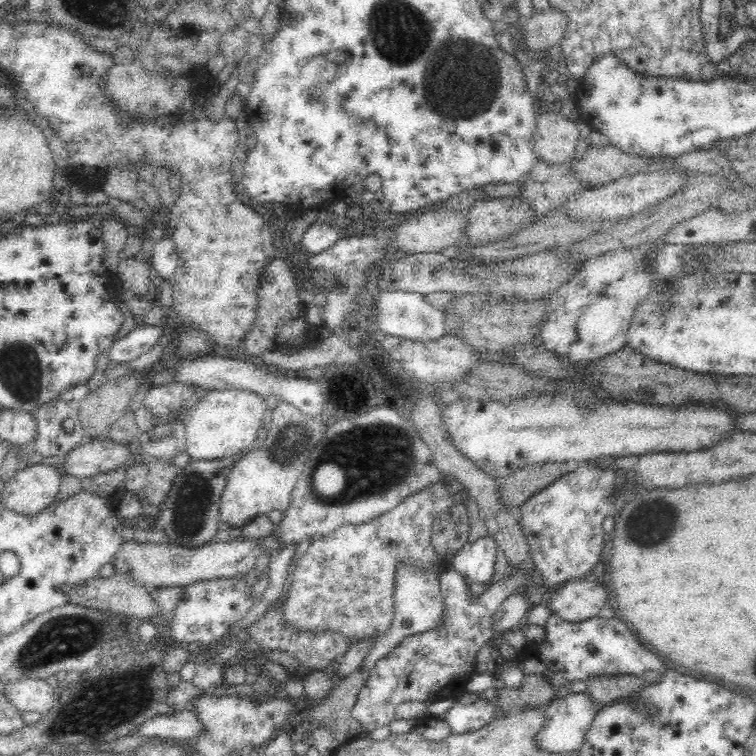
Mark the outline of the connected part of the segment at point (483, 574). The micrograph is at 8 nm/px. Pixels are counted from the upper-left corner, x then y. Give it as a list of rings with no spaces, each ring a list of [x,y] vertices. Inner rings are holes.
[[[492,536],[475,540],[473,543],[466,543],[460,550],[457,550],[450,565],[453,566],[460,574],[465,574],[469,583],[482,583],[488,586],[491,578],[495,573],[495,560],[498,548]]]

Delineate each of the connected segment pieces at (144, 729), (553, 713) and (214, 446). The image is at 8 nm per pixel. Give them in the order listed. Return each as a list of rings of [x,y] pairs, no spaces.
[[[192,709],[152,718],[136,728],[138,736],[152,741],[156,738],[186,740],[198,736],[200,732],[202,732],[202,724]]]
[[[570,694],[566,698],[554,700],[544,714],[544,724],[534,734],[534,743],[540,751],[546,753],[578,752],[584,744],[586,733],[591,727],[595,715],[599,711],[589,696],[585,694]]]
[[[246,390],[211,391],[197,402],[197,407],[183,420],[186,453],[191,461],[222,460],[250,451],[264,424],[262,412],[267,406],[262,398]]]

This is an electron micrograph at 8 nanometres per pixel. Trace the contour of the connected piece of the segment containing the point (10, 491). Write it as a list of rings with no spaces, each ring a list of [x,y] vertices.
[[[29,464],[4,486],[2,503],[24,515],[37,515],[56,503],[62,476],[53,465]]]

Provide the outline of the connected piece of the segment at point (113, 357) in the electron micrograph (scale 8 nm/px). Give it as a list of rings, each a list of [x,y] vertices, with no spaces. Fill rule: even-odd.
[[[144,325],[144,327],[135,328],[127,333],[120,340],[116,340],[109,348],[110,364],[119,362],[127,363],[134,358],[146,354],[150,349],[156,346],[158,338],[162,335],[162,328],[153,325]]]

